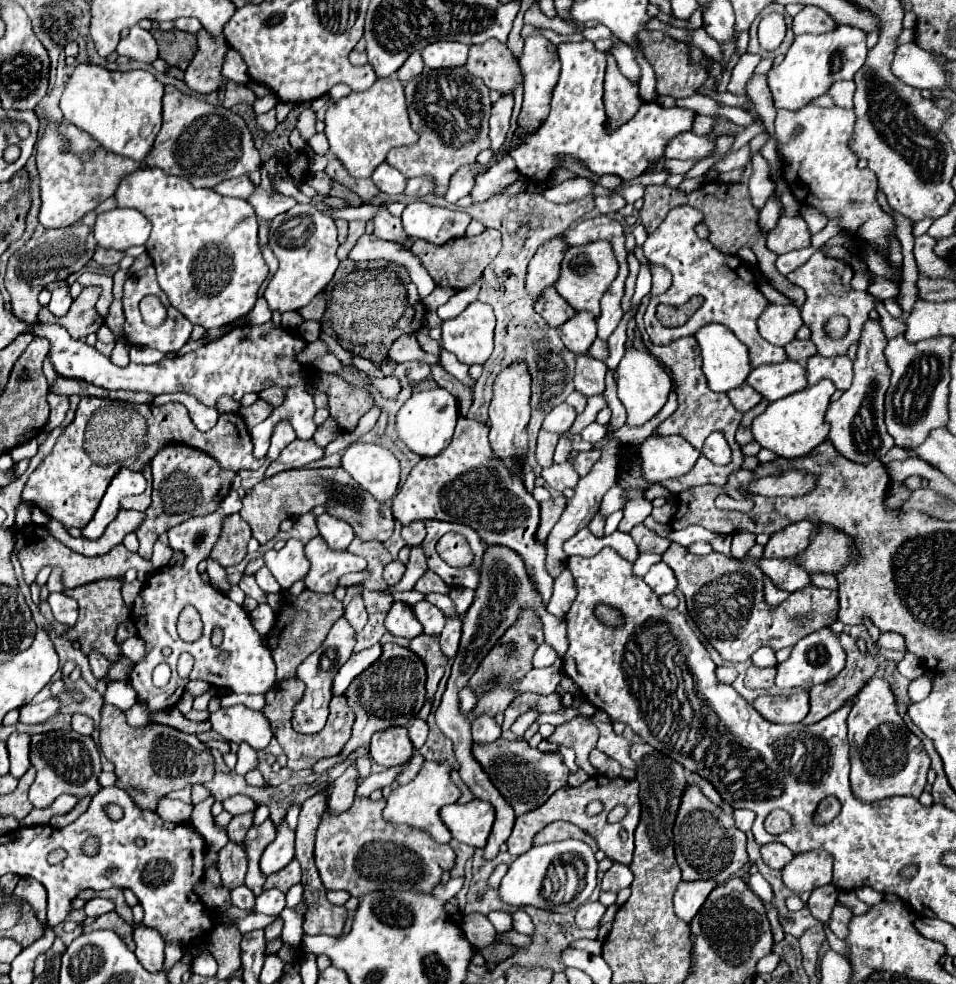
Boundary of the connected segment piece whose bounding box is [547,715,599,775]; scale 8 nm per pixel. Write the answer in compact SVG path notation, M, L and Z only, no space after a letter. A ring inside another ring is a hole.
M577 715L575 719L571 719L563 725L557 725L555 733L547 741L573 749L577 755L577 765L583 771L587 771L589 775L595 775L597 769L593 769L593 765L589 763L589 753L591 753L591 749L595 749L597 739L599 739L599 731L591 723L591 717Z

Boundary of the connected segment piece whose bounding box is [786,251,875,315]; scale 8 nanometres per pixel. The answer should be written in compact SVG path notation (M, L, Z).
M816 251L804 265L789 273L786 277L793 285L799 285L805 289L807 301L805 303L845 303L845 307L857 307L861 315L869 315L869 311L875 307L875 301L865 291L855 291L851 287L851 275L853 269L845 261L825 257L821 251Z

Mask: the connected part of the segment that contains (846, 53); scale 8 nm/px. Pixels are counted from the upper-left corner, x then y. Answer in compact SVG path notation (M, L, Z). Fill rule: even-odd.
M837 25L833 31L827 33L797 35L783 63L767 73L775 107L801 109L811 99L823 95L831 83L841 79L853 79L853 75L863 67L865 59L867 59L867 33L857 27Z

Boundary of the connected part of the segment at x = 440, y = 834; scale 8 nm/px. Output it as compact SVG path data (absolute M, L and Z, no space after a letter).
M425 761L423 769L419 771L419 775L411 783L399 785L397 789L391 791L391 795L387 799L387 807L383 809L383 819L389 821L389 823L395 823L395 825L409 825L413 829L425 831L437 843L449 843L451 835L449 835L447 827L441 823L441 819L439 819L439 809L443 805L455 803L459 799L459 795L461 795L457 785L449 779L449 771L451 771L451 767L447 763L439 765L439 763Z

